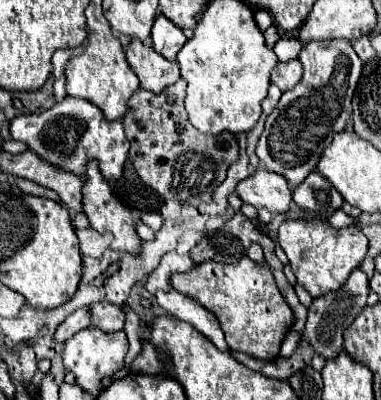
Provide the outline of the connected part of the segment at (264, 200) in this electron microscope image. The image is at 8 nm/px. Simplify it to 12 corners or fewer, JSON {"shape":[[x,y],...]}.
{"shape":[[264,168],[240,180],[236,194],[254,208],[286,214],[286,178]]}

